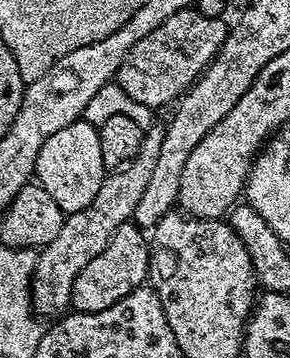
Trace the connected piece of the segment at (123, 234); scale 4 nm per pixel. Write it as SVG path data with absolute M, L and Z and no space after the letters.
M130 221L119 225L115 237L94 257L75 277L75 285L71 289L71 307L73 311L99 313L103 309L111 309L115 301L123 301L127 293L142 286L149 278L149 239L146 232Z

